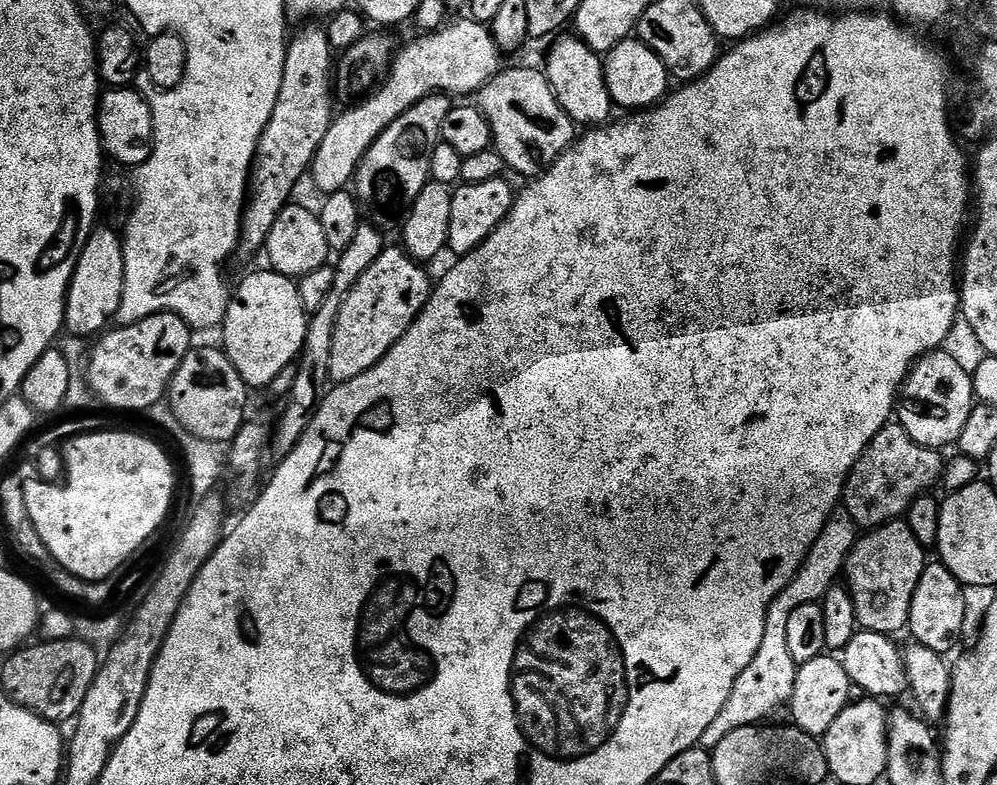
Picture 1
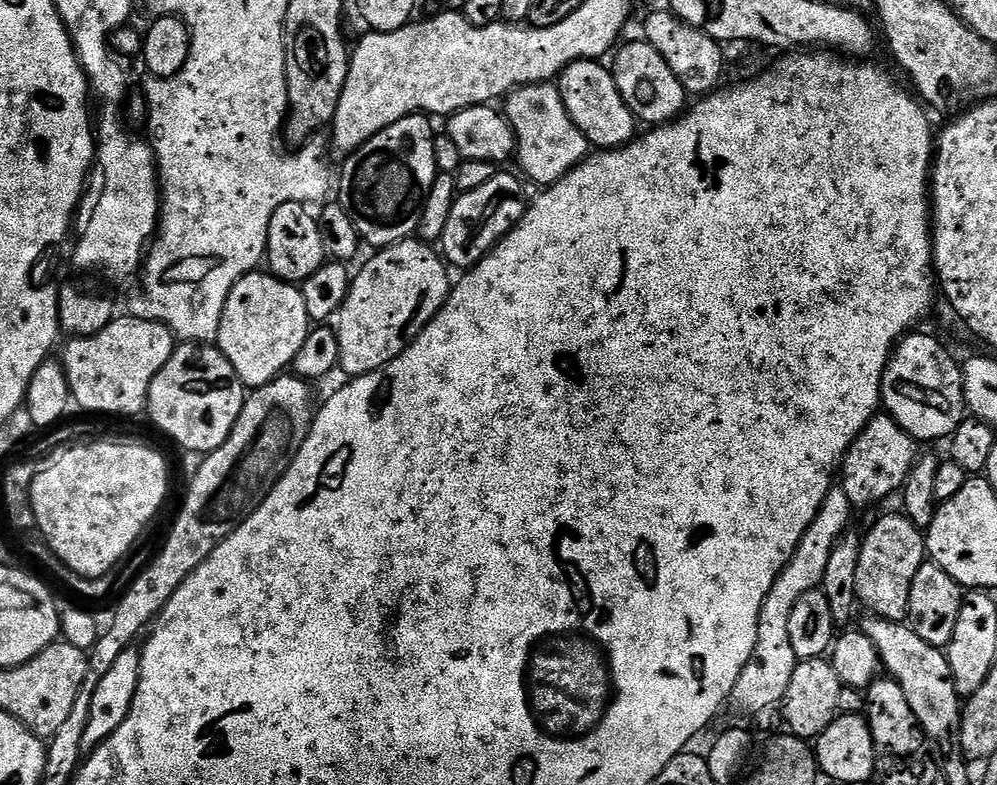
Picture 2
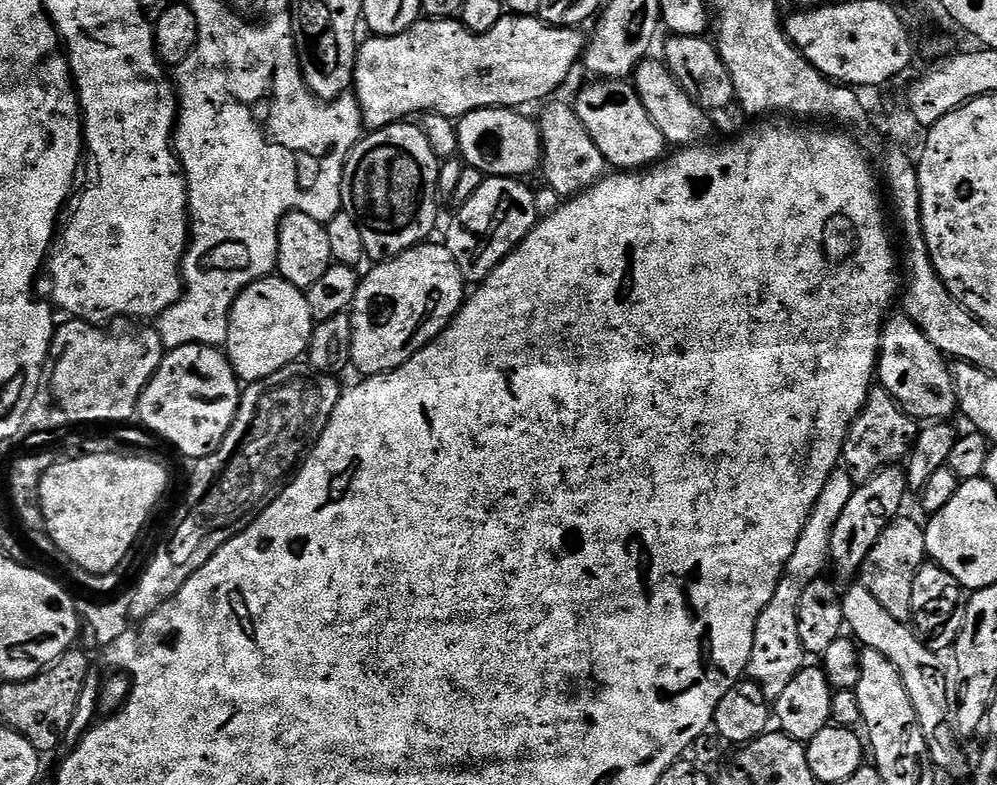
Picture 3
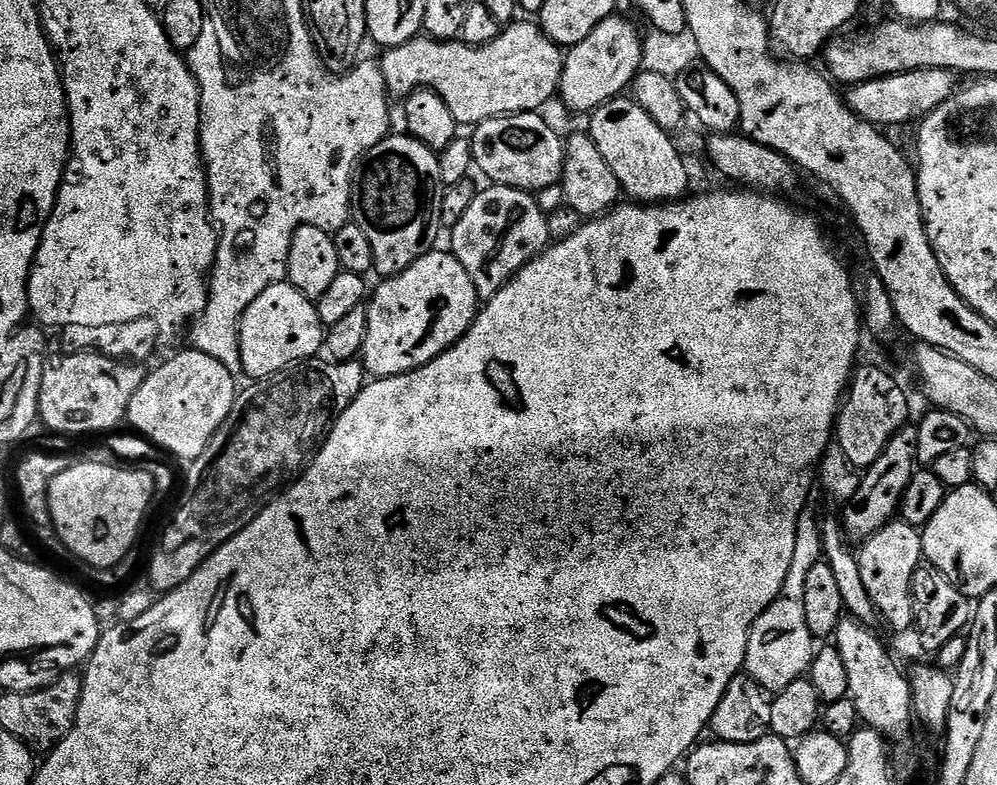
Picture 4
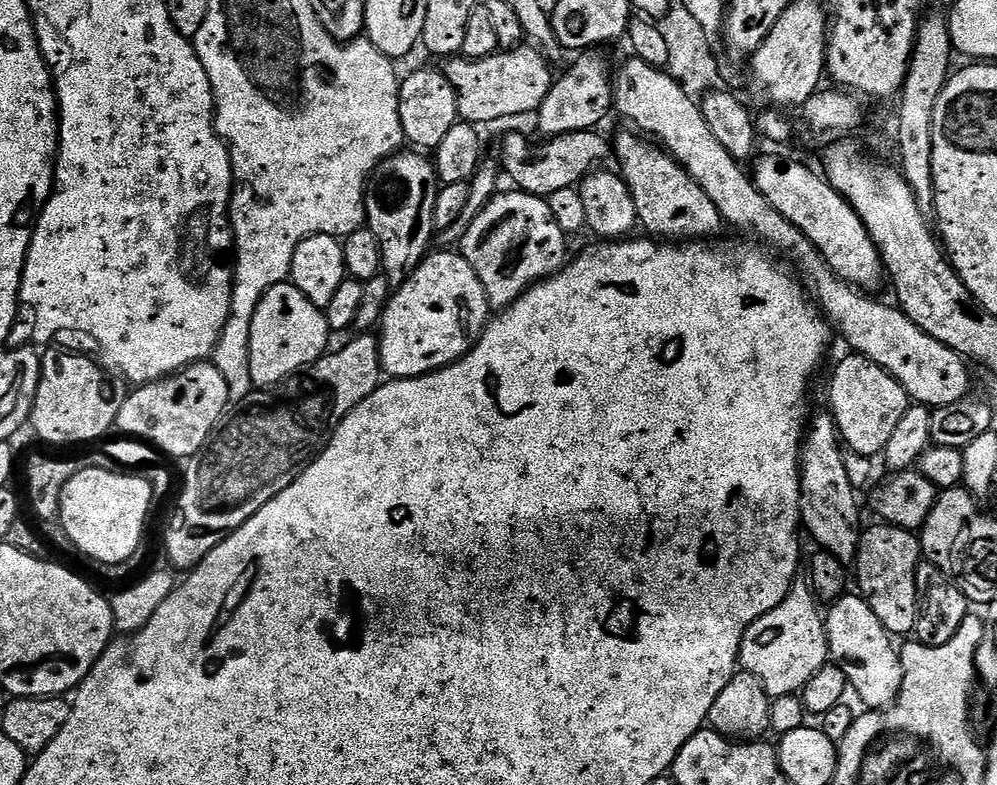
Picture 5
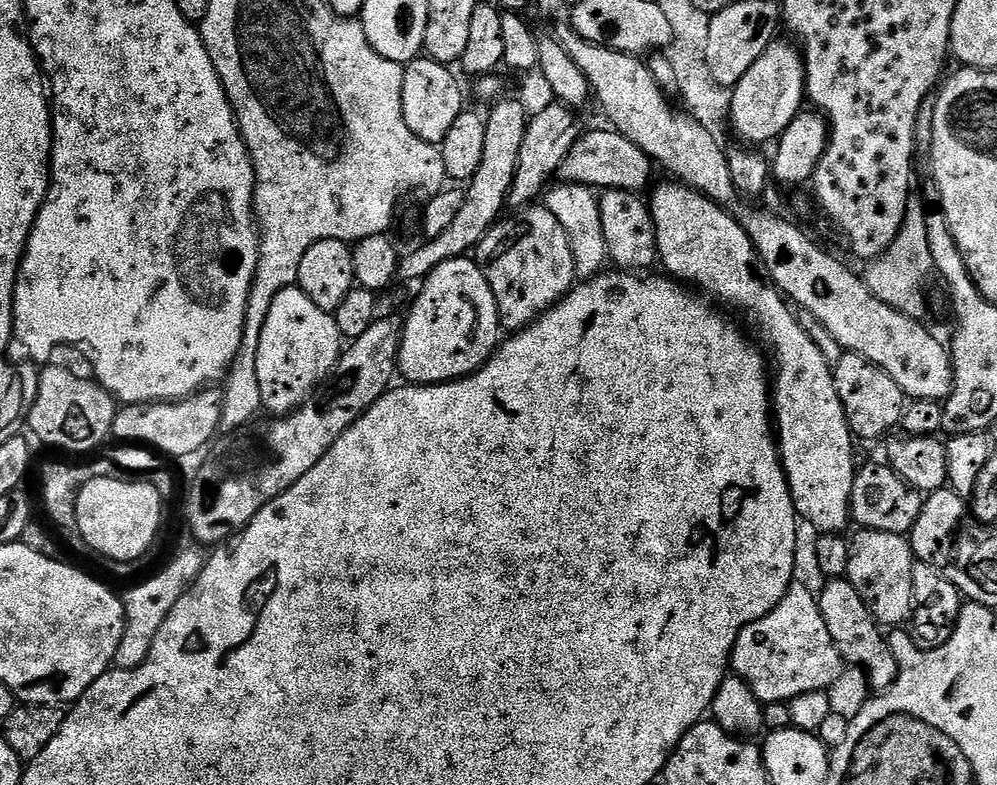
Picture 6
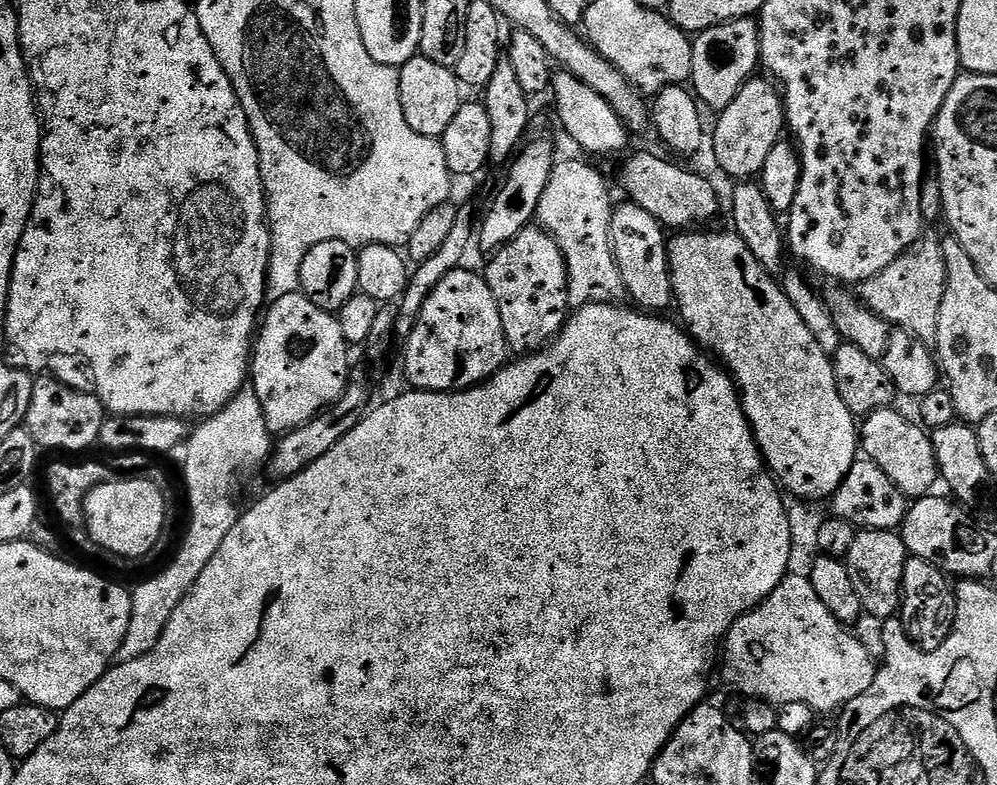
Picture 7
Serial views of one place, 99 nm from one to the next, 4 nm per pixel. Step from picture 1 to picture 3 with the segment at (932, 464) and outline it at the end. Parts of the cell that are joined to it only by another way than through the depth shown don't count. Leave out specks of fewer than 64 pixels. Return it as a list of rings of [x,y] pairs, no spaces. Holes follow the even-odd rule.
[[[879,386],[868,391],[866,406],[861,410],[860,417],[850,426],[848,437],[844,443],[842,467],[850,474],[857,486],[865,484],[876,472],[907,461],[908,455],[919,434],[921,425],[895,400],[895,398]]]

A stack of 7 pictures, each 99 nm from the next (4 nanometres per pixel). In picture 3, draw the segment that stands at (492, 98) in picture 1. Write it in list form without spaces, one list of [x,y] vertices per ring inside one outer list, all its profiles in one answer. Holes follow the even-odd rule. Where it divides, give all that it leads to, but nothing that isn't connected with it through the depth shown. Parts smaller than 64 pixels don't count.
[[[571,103],[551,104],[538,116],[542,141],[542,173],[560,198],[571,198],[593,188],[598,181],[604,179],[606,161],[602,150],[598,150],[590,134],[586,134],[586,126],[582,126],[575,107]]]

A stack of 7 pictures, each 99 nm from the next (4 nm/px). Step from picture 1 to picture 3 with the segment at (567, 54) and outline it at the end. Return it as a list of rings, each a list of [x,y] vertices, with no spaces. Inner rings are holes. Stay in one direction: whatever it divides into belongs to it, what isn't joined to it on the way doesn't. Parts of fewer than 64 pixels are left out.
[[[593,79],[574,99],[574,107],[586,134],[602,150],[605,161],[616,170],[643,170],[665,159],[666,141],[662,130],[650,122],[646,106],[638,98],[635,87],[624,80]]]

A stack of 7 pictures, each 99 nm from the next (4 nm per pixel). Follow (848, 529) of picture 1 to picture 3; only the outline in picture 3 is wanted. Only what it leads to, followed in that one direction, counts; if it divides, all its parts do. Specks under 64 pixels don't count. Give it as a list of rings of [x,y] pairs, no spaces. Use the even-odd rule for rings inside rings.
[[[837,466],[830,478],[826,478],[826,486],[822,486],[822,494],[818,494],[818,502],[814,502],[814,510],[810,510],[810,518],[806,518],[802,534],[798,534],[798,546],[794,546],[794,554],[790,554],[790,562],[786,562],[778,590],[774,590],[774,598],[770,598],[766,610],[762,610],[758,618],[754,630],[754,650],[750,650],[746,676],[761,688],[768,702],[774,702],[778,694],[790,686],[790,678],[794,678],[794,674],[805,667],[806,653],[802,638],[798,638],[798,602],[802,598],[802,590],[806,590],[811,580],[819,580],[825,575],[830,564],[828,555],[834,522],[838,522],[842,510],[846,510],[850,494],[854,494],[856,488],[857,485],[842,466]]]

